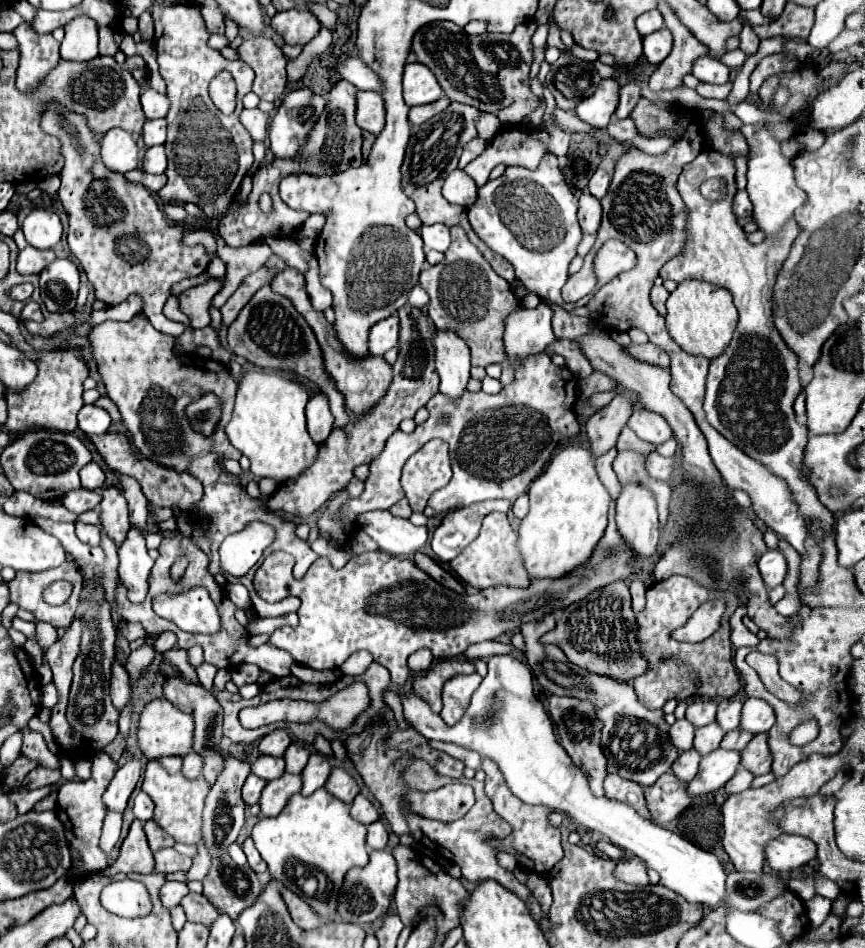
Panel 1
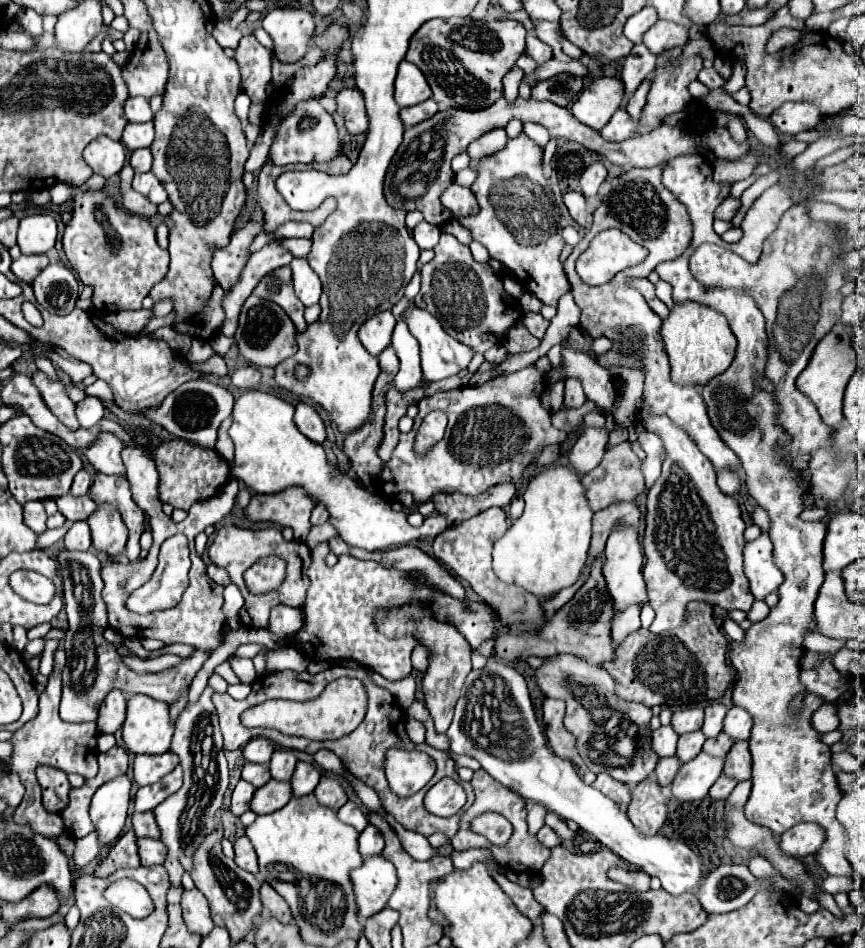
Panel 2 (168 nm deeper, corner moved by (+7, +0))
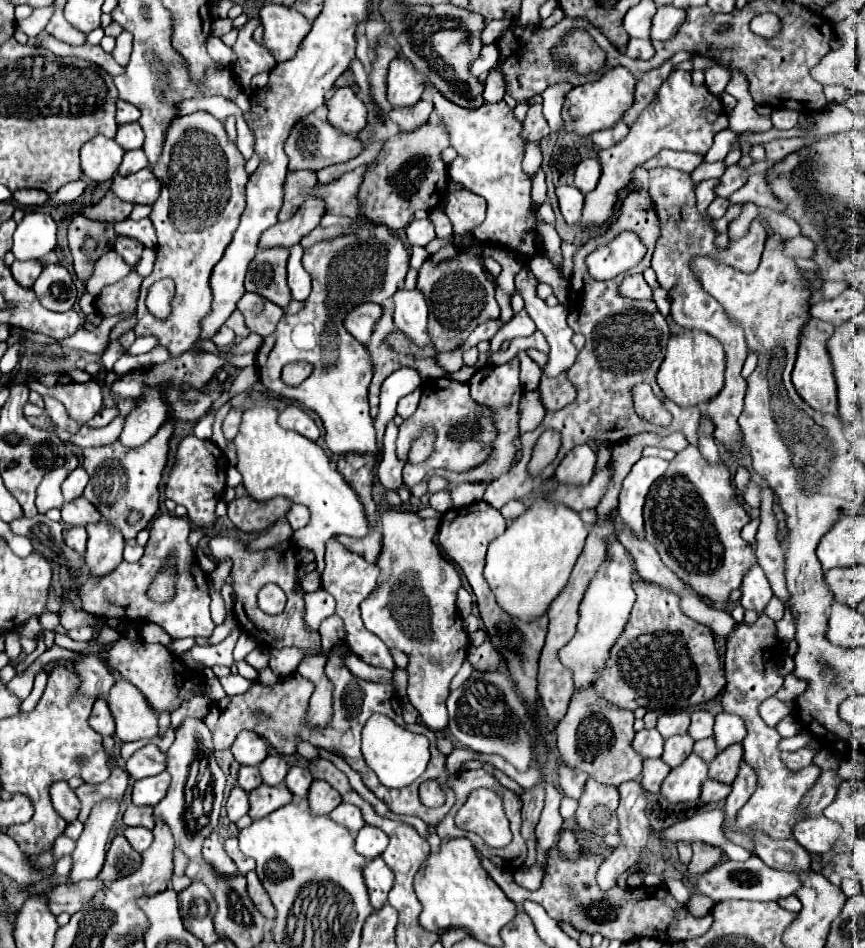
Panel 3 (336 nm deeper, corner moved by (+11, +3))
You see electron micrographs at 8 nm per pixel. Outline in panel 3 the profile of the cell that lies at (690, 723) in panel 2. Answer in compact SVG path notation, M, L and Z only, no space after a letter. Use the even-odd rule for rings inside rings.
M680 711L680 713L666 713L658 717L656 729L664 739L668 739L672 735L684 735L688 731L688 725L690 725L690 713Z

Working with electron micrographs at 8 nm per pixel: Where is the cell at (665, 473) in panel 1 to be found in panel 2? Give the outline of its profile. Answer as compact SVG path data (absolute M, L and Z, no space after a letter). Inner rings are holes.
M622 442L620 446L610 448L604 454L604 460L600 462L598 468L594 468L586 476L582 476L582 484L586 488L586 496L588 496L588 502L594 512L598 512L600 508L606 508L614 500L634 500L638 494L644 492L642 460L638 456L634 456L634 452L630 450L630 442Z

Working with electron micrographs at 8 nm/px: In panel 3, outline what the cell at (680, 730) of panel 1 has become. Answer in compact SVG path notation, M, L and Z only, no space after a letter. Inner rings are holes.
M642 729L632 739L632 749L644 759L658 759L662 755L664 739L656 729Z

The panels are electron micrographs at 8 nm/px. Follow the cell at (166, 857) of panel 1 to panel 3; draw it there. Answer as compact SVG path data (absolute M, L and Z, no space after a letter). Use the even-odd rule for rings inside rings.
M126 827L124 837L128 839L128 843L138 851L146 851L152 845L152 831L144 829L144 827Z

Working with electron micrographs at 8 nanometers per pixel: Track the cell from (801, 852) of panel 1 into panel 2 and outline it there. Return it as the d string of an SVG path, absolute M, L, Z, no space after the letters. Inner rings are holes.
M796 824L780 836L778 846L784 854L802 858L802 856L814 854L822 842L824 842L824 832L820 832L820 826Z

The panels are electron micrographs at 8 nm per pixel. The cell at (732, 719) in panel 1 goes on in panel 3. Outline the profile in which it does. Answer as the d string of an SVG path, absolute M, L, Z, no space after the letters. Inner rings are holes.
M694 711L692 713L692 723L688 727L688 735L694 741L712 737L712 727L714 727L714 715L708 711Z

